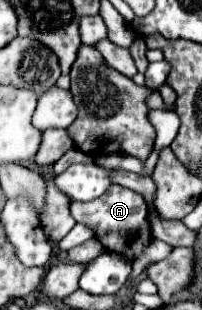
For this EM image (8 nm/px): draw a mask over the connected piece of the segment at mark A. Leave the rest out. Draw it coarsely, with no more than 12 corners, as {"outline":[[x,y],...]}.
{"outline":[[122,185],[72,215],[136,259],[152,237],[142,195]]}

